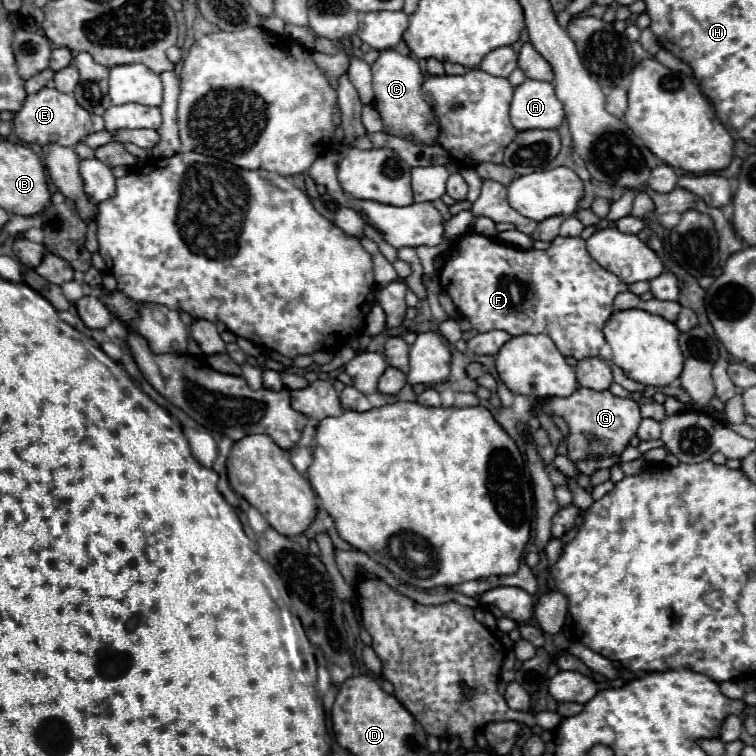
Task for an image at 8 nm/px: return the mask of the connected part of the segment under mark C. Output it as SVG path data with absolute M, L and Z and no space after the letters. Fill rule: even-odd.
M385 49L379 53L379 59L371 65L373 71L373 91L375 91L375 109L379 111L385 133L411 139L415 143L433 145L437 137L437 123L431 107L421 97L423 73L415 59L399 55L395 49Z

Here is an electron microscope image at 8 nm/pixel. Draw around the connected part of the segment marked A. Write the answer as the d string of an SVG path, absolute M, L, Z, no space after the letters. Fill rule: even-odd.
M525 79L515 87L509 115L517 131L557 129L565 117L563 105L555 97L553 85L535 79Z

